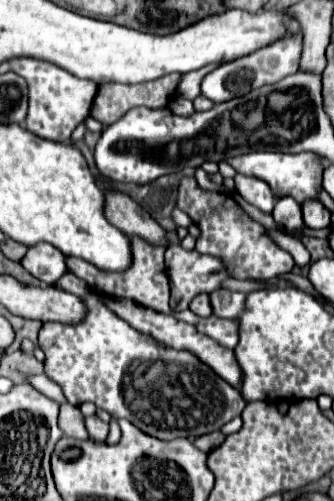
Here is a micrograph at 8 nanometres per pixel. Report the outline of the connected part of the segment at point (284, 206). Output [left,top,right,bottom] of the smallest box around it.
[272,196,304,232]

